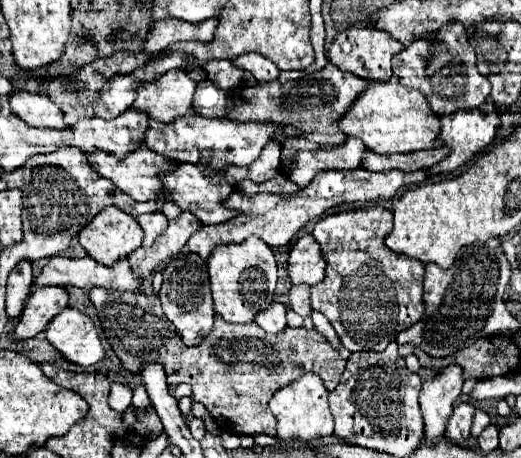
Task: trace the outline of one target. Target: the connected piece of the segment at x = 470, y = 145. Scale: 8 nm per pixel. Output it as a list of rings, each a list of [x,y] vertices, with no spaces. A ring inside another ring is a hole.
[[[484,102],[480,108],[470,108],[470,110],[456,110],[454,114],[442,116],[442,132],[440,138],[446,142],[448,148],[452,148],[450,156],[440,162],[438,166],[426,170],[428,174],[438,174],[438,172],[452,172],[456,168],[460,168],[462,164],[466,164],[472,156],[476,156],[478,152],[482,152],[488,144],[492,144],[492,140],[496,138],[496,132],[500,128],[500,118],[498,118],[498,108],[494,106],[494,102]]]

